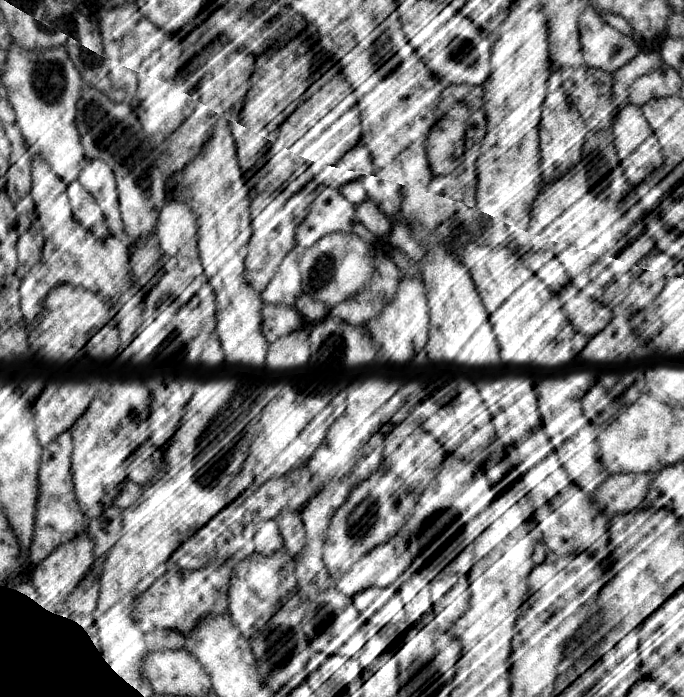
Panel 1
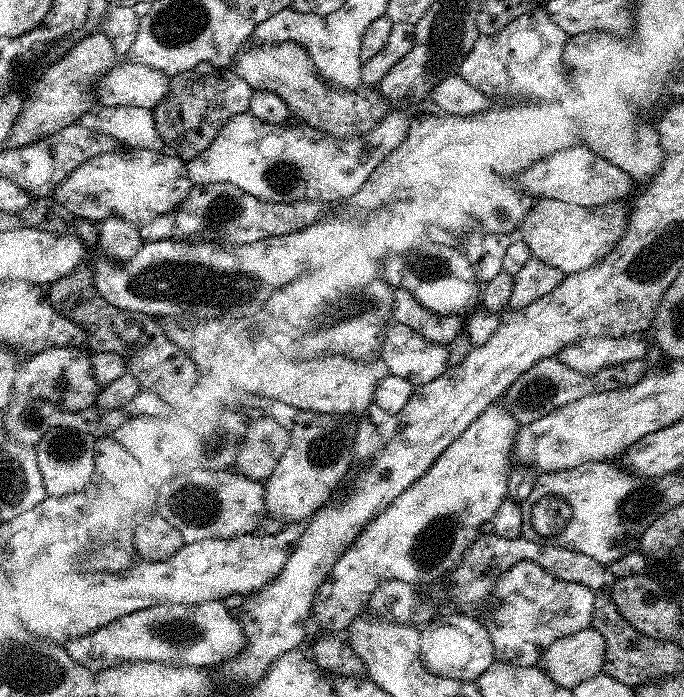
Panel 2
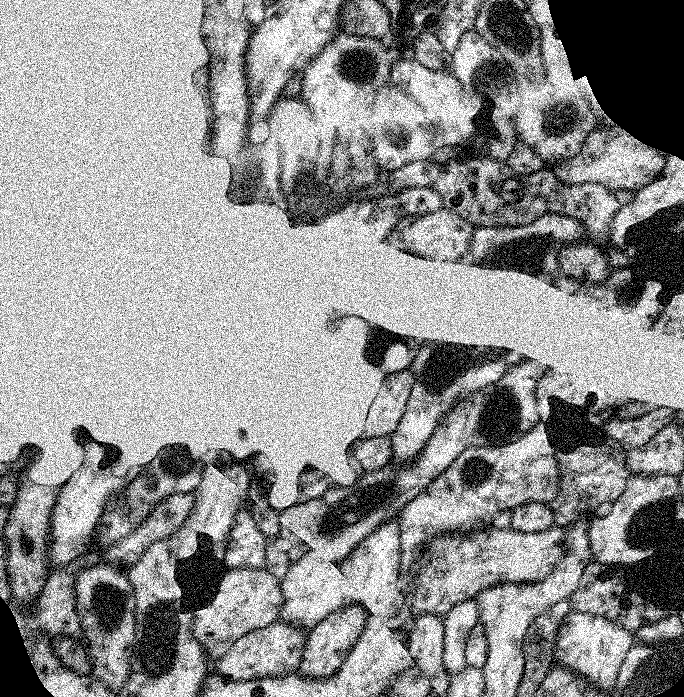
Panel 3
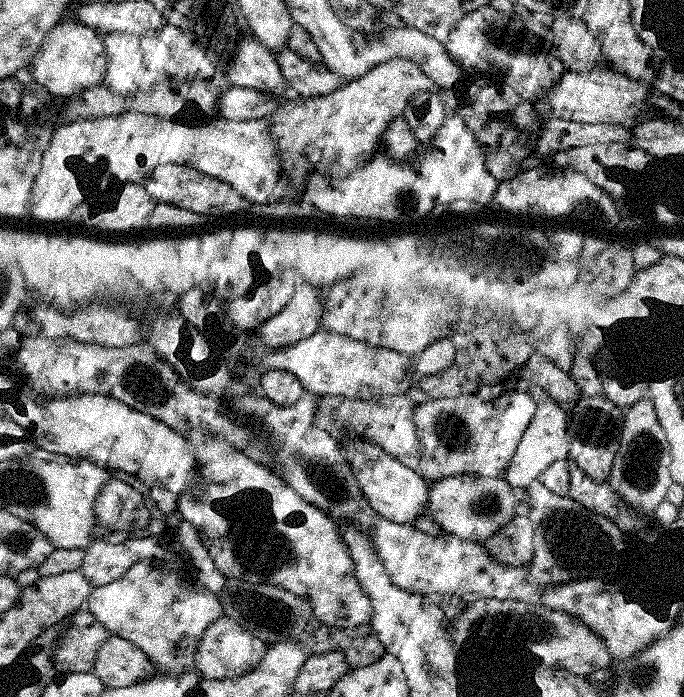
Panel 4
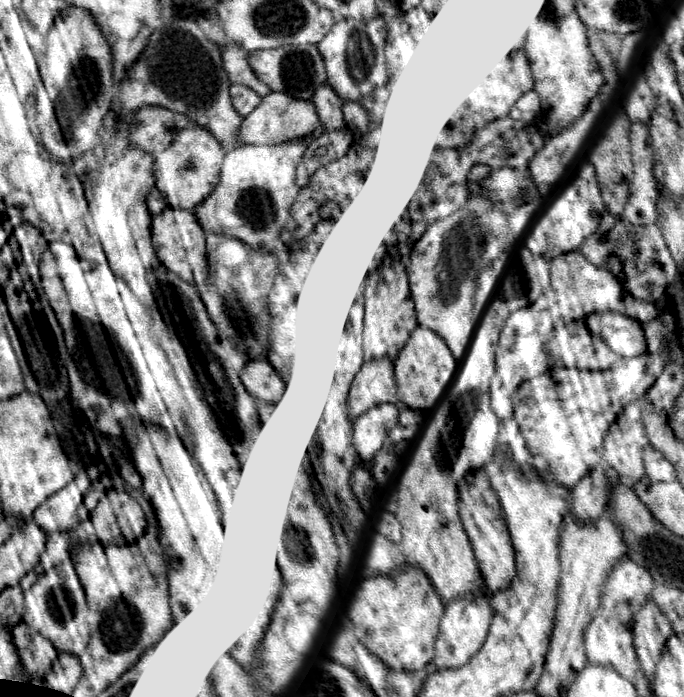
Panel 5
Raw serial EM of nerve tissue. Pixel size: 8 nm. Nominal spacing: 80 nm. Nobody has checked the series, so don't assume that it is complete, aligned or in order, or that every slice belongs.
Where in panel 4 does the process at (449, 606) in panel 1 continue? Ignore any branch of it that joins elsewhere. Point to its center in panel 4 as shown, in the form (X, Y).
(514, 546)

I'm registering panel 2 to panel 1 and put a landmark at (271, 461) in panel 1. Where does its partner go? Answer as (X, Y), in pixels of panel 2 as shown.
(179, 336)

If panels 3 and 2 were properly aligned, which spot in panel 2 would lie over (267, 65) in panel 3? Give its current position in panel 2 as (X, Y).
(272, 559)

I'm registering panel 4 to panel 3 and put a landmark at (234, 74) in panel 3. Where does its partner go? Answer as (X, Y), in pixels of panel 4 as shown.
(380, 569)

